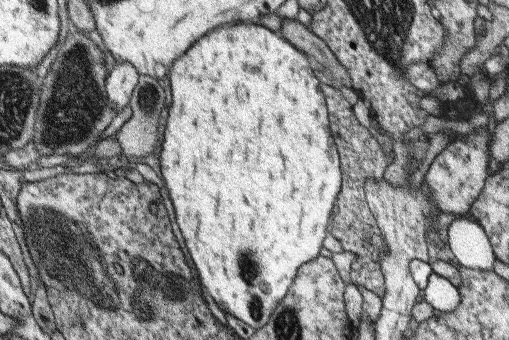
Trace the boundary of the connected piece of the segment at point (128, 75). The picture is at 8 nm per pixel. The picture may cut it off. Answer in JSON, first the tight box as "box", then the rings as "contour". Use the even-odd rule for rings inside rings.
{"box":[105,61,139,113],"contour":[[[116,61],[105,81],[110,108],[116,110],[117,113],[122,112],[130,104],[132,92],[138,80],[139,73],[132,63]]]}

